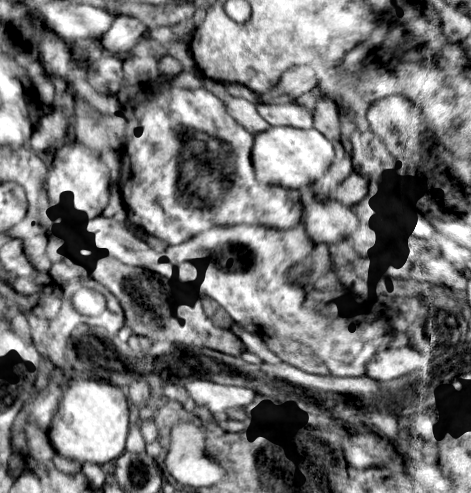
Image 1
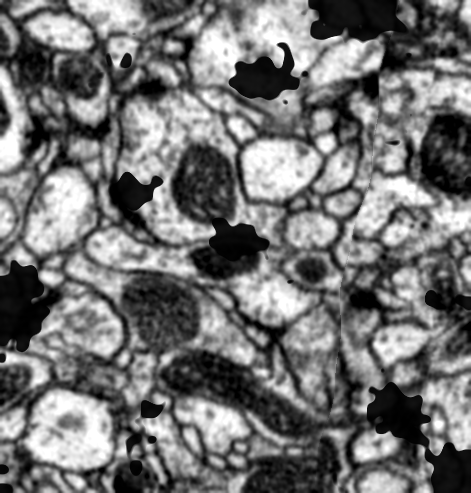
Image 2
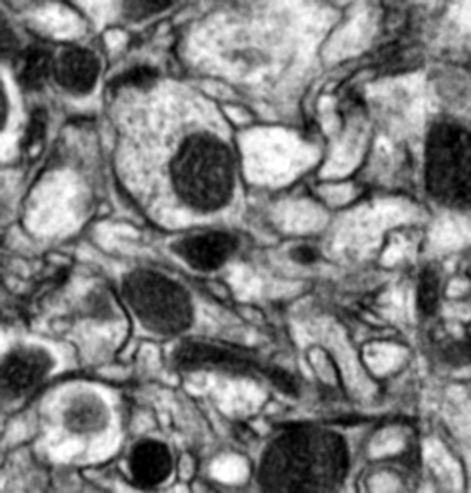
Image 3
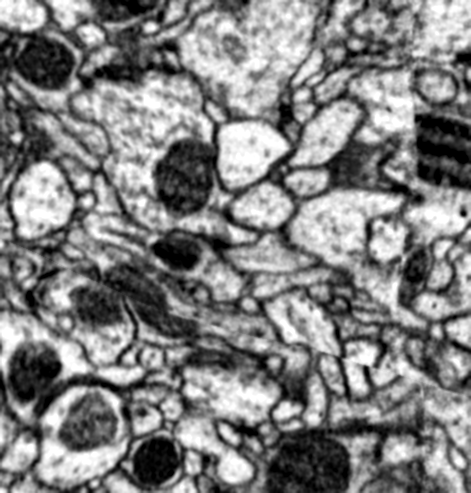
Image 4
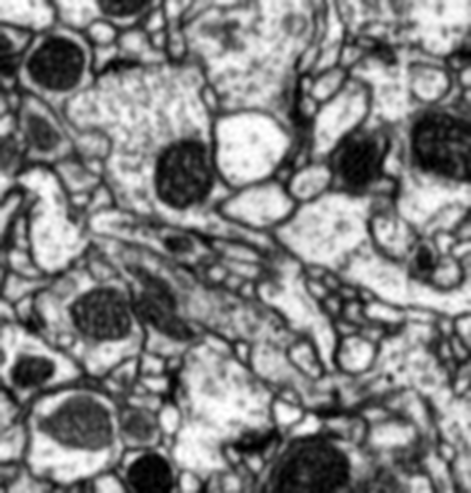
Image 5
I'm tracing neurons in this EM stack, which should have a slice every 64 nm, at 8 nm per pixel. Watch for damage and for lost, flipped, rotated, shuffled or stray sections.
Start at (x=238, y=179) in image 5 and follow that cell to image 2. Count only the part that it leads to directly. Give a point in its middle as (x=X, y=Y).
(x=274, y=169)

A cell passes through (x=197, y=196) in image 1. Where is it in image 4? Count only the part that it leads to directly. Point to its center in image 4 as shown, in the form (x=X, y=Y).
(x=165, y=162)

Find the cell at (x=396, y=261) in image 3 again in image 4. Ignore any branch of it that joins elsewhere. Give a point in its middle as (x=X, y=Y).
(x=389, y=236)

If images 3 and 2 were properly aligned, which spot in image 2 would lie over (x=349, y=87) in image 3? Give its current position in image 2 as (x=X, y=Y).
(x=344, y=105)

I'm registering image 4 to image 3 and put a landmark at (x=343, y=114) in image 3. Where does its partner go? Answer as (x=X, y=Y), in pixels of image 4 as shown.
(x=323, y=107)

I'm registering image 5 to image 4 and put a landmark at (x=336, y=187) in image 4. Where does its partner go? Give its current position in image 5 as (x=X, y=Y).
(x=342, y=187)

